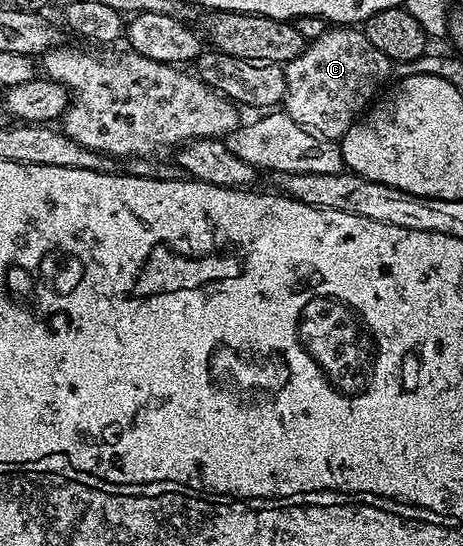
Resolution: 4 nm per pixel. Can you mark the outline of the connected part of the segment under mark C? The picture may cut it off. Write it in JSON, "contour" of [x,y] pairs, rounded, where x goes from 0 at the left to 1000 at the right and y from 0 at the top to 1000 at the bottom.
{"contour":[[[708,51],[693,66],[685,66],[685,73],[663,77],[648,101],[618,115],[616,126],[620,145],[607,194],[618,209],[691,253],[739,256],[758,229],[773,223],[786,203],[812,185],[814,174],[829,163],[827,148],[847,141],[849,115],[832,103],[832,95],[797,81],[782,53]]]}

